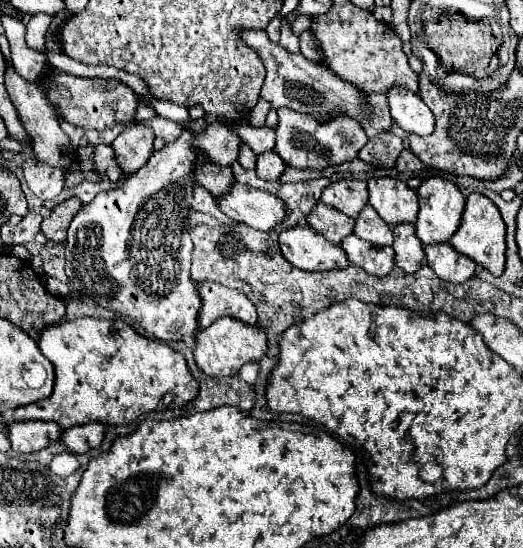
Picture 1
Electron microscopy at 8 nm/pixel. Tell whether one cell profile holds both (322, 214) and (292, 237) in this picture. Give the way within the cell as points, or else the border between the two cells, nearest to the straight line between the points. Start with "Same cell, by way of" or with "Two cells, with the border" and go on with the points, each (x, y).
Two cells, with the border (308, 225), (314, 228), (314, 230), (317, 230), (328, 242), (331, 242), (335, 245), (340, 245)

